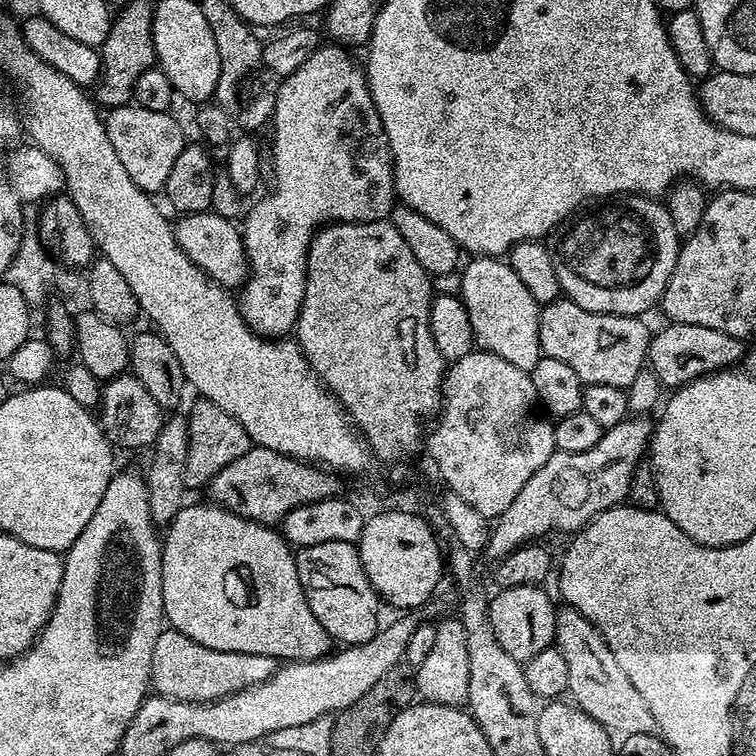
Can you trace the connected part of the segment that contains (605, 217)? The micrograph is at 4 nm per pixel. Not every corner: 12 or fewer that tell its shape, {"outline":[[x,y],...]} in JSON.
{"outline":[[628,194],[550,244],[561,293],[643,317],[680,252],[667,207]]}

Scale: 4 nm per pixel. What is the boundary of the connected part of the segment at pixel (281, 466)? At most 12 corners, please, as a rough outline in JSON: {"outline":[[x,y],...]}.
{"outline":[[253,446],[206,485],[217,508],[276,526],[339,497],[341,477]]}

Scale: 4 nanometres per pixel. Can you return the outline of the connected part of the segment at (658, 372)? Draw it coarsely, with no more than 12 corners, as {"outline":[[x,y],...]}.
{"outline":[[665,323],[647,367],[665,389],[732,370],[745,341]]}

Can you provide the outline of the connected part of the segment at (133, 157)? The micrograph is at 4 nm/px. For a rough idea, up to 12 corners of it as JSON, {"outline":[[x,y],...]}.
{"outline":[[113,108],[104,129],[126,174],[156,194],[186,147],[171,111]]}

